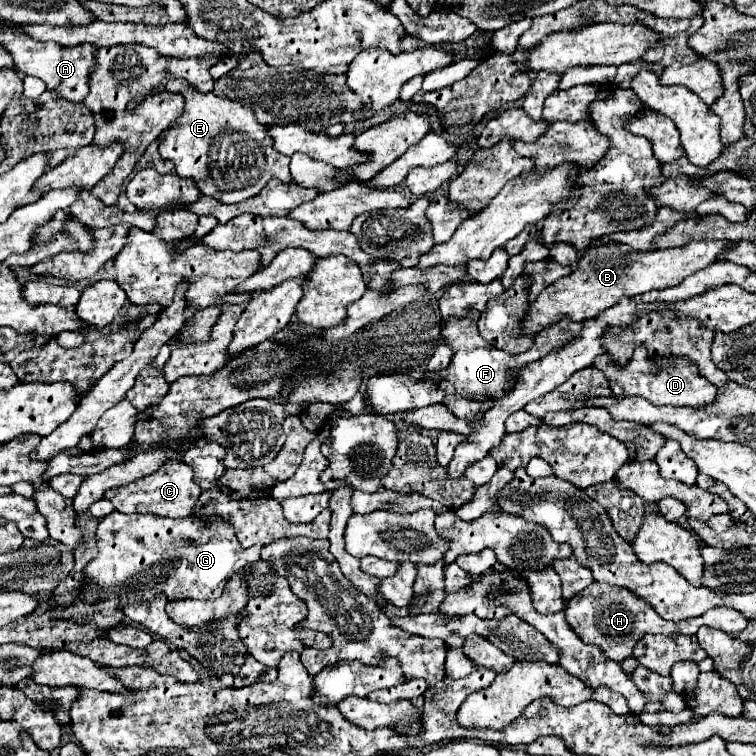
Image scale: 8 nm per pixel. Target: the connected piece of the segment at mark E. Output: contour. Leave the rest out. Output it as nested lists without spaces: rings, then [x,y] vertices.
[[[166,78],[154,92],[172,92],[172,94],[184,96],[184,112],[174,120],[174,124],[160,138],[160,158],[172,160],[176,166],[176,174],[180,178],[192,178],[202,194],[212,196],[222,204],[238,204],[246,198],[256,196],[272,178],[278,178],[282,182],[292,182],[292,176],[288,170],[288,158],[274,152],[266,126],[262,126],[254,118],[254,112],[250,108],[230,98],[214,96],[212,92],[206,92],[206,94],[198,92],[182,78]]]

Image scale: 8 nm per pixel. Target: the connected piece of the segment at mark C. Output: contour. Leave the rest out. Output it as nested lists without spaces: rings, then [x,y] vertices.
[[[170,460],[170,464],[164,464],[158,472],[154,472],[150,476],[146,476],[134,484],[128,484],[126,488],[110,490],[106,494],[106,500],[110,500],[114,504],[114,508],[122,514],[140,512],[140,514],[158,514],[158,516],[166,516],[166,518],[186,518],[186,516],[192,516],[192,508],[196,506],[200,494],[202,494],[202,490],[194,482],[192,468],[184,462]]]

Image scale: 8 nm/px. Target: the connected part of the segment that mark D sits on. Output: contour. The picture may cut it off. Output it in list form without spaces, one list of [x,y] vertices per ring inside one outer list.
[[[638,346],[634,350],[634,354],[626,366],[614,364],[612,356],[604,354],[592,362],[592,368],[598,368],[604,372],[604,376],[610,382],[610,390],[616,398],[620,398],[620,396],[642,396],[642,398],[650,400],[652,404],[658,404],[658,406],[692,406],[692,408],[698,408],[702,404],[710,404],[710,400],[714,400],[714,396],[716,396],[716,386],[710,384],[698,372],[698,366],[692,360],[676,358],[652,374],[652,360],[644,354],[644,346]]]

